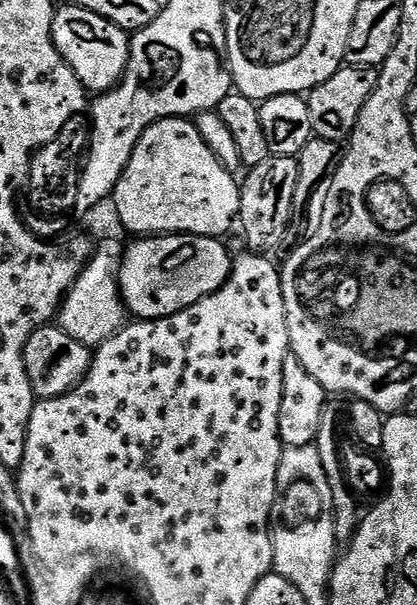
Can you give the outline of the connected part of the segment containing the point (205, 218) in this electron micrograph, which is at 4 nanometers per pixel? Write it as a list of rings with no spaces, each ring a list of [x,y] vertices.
[[[187,118],[160,119],[142,133],[134,153],[118,181],[114,192],[116,215],[132,237],[158,235],[210,235],[224,237],[237,222],[240,214],[240,183],[233,172],[227,171],[210,153],[210,145],[202,141],[195,122]]]

